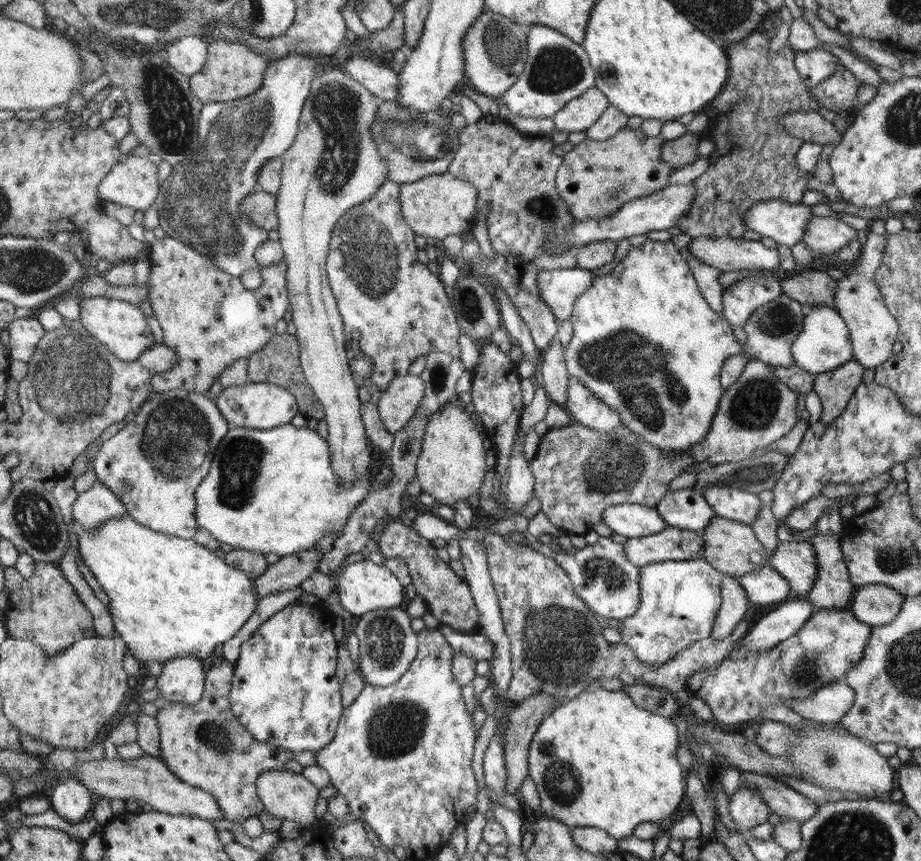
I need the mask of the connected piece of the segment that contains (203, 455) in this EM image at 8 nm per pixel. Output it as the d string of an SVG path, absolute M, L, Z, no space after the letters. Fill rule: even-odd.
M184 389L152 393L136 412L135 418L110 440L103 442L100 453L94 460L96 480L102 481L124 503L128 515L138 524L156 532L185 538L194 538L198 532L196 523L196 488L210 472L212 456L229 432L230 424L218 410L216 403L200 393Z

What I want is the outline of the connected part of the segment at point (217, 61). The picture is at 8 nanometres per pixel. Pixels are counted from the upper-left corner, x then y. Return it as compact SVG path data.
M226 39L208 41L206 64L200 72L190 77L190 90L204 105L222 103L250 96L262 86L264 71L269 61L264 56L254 53L246 45Z

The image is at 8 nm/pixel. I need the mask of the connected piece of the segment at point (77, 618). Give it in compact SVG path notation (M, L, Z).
M35 562L31 578L23 578L14 567L4 567L8 604L4 612L4 626L9 638L38 643L45 655L57 655L70 644L97 636L93 617L86 609L74 586L66 580L57 563Z

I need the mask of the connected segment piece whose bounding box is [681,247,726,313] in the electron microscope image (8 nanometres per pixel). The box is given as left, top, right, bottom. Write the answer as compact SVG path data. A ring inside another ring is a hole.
M688 247L681 250L681 255L688 262L702 297L712 308L712 311L714 313L723 312L723 295L726 286L722 286L720 280L718 280L723 272L718 268L712 267L712 265L704 263L696 255L692 255L692 251Z

